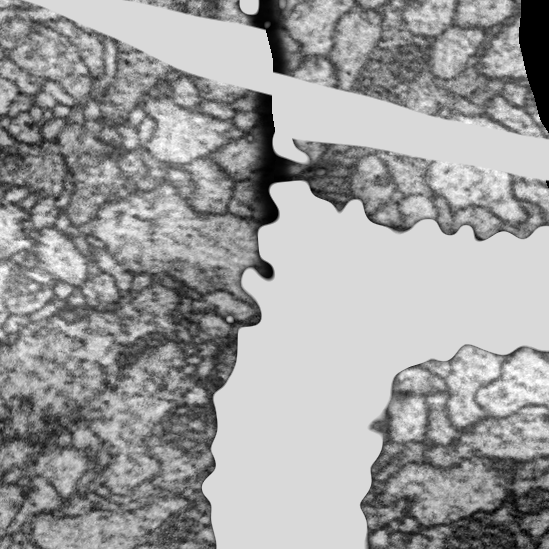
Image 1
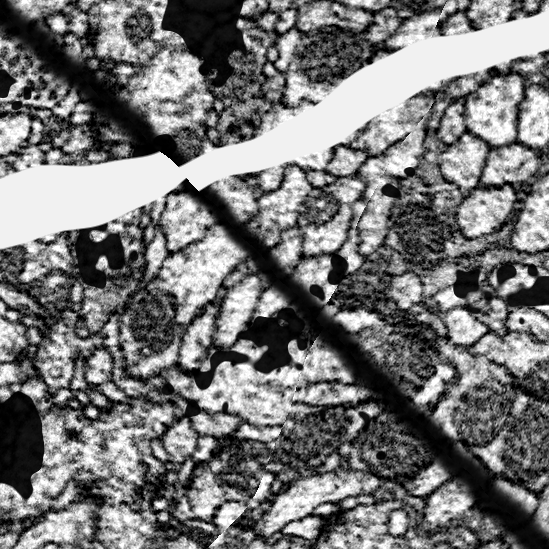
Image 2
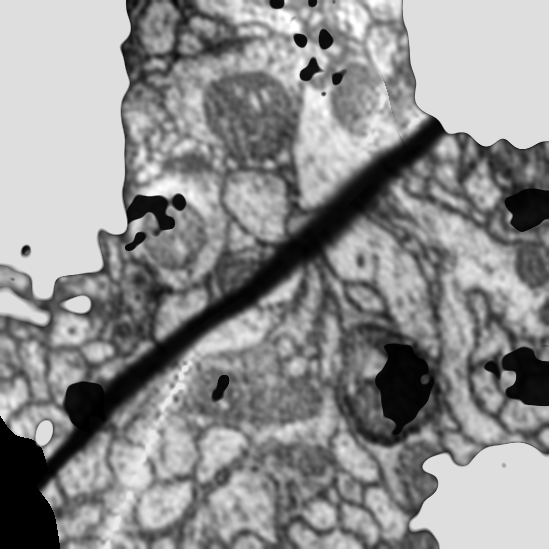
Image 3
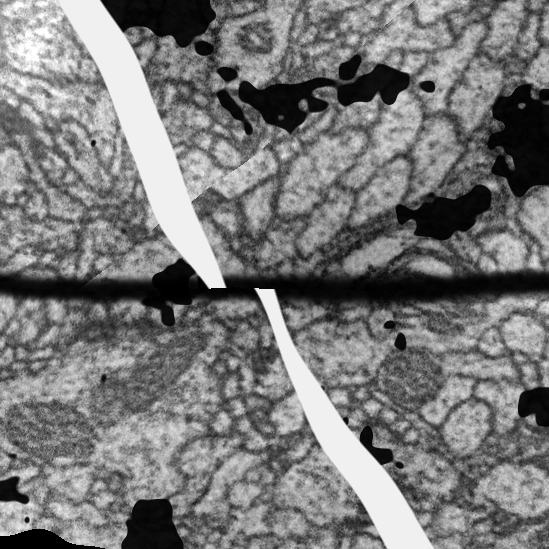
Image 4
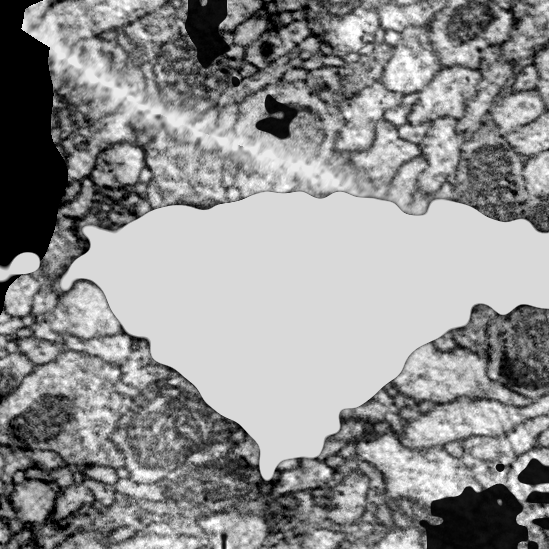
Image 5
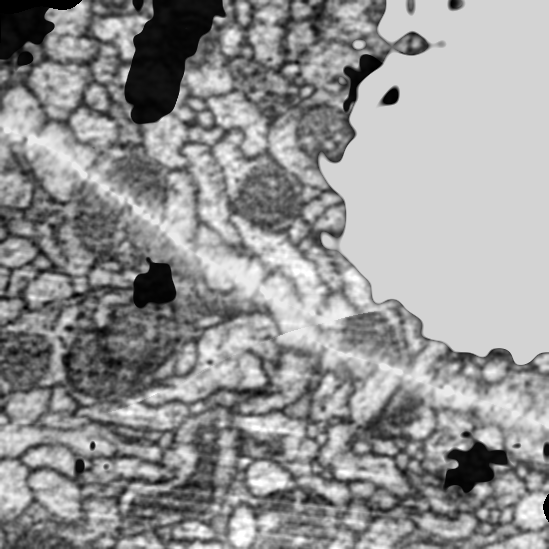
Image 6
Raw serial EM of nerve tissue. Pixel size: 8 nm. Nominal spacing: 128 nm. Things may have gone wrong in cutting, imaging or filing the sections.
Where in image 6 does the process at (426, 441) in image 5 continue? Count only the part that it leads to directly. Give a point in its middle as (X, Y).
(12, 439)

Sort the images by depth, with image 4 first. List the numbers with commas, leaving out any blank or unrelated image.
4, 1, 2, 6, 3, 5

